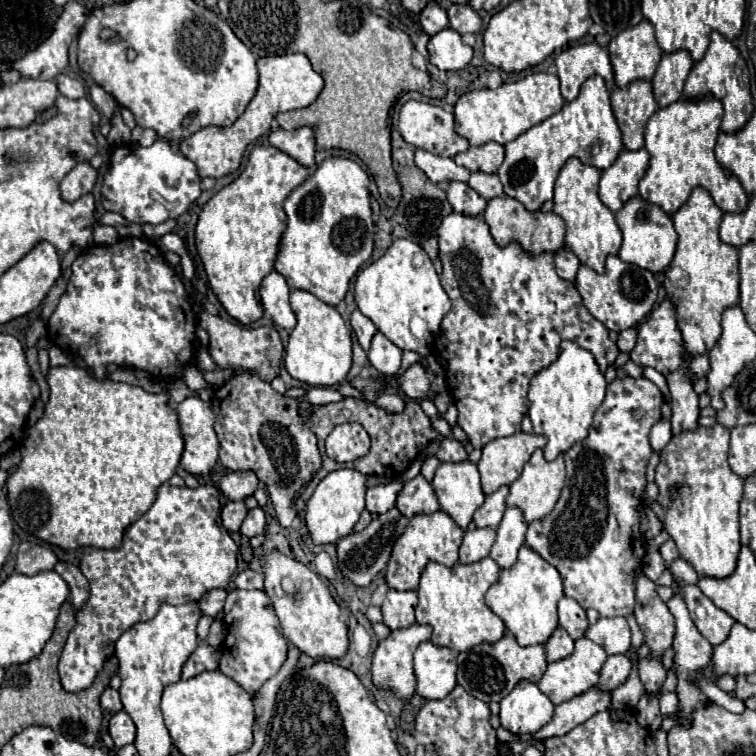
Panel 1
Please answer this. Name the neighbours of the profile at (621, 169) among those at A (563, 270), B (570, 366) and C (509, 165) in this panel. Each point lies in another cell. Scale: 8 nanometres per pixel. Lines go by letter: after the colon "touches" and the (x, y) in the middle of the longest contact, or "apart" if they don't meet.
A: apart
B: apart
C: touches (614, 161)

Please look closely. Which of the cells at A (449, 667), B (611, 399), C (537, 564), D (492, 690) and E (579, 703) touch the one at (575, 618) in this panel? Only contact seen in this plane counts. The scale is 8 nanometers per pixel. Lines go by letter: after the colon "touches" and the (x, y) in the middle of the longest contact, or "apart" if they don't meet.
A: apart
B: touches (575, 601)
C: touches (556, 609)
D: apart
E: apart

